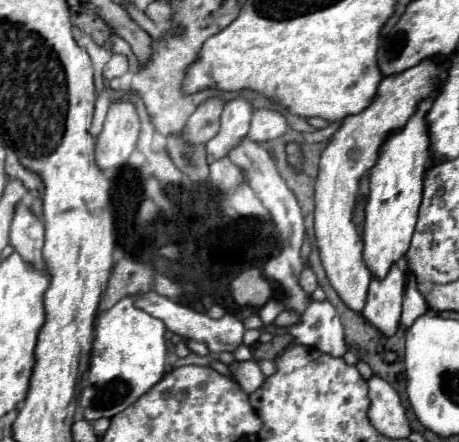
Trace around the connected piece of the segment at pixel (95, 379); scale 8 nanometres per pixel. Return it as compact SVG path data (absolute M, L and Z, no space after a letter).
M124 297L112 309L98 315L92 361L90 361L90 369L88 369L88 381L78 399L78 411L86 421L92 423L102 417L108 417L108 419L114 417L116 413L124 411L128 405L132 405L140 395L144 395L152 385L156 385L162 379L162 375L166 371L164 333L166 333L164 323L160 319L154 319L146 311L134 307L134 297Z

